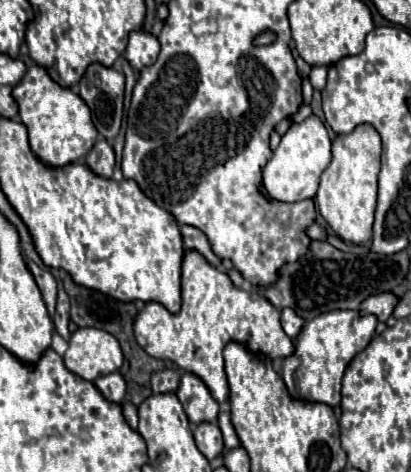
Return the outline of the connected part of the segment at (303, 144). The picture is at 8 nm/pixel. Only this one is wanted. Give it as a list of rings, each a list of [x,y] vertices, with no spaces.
[[[310,115],[302,123],[294,123],[282,137],[278,149],[264,167],[262,181],[268,195],[282,203],[296,203],[304,199],[314,199],[318,189],[318,179],[330,163],[330,137],[324,123]]]

